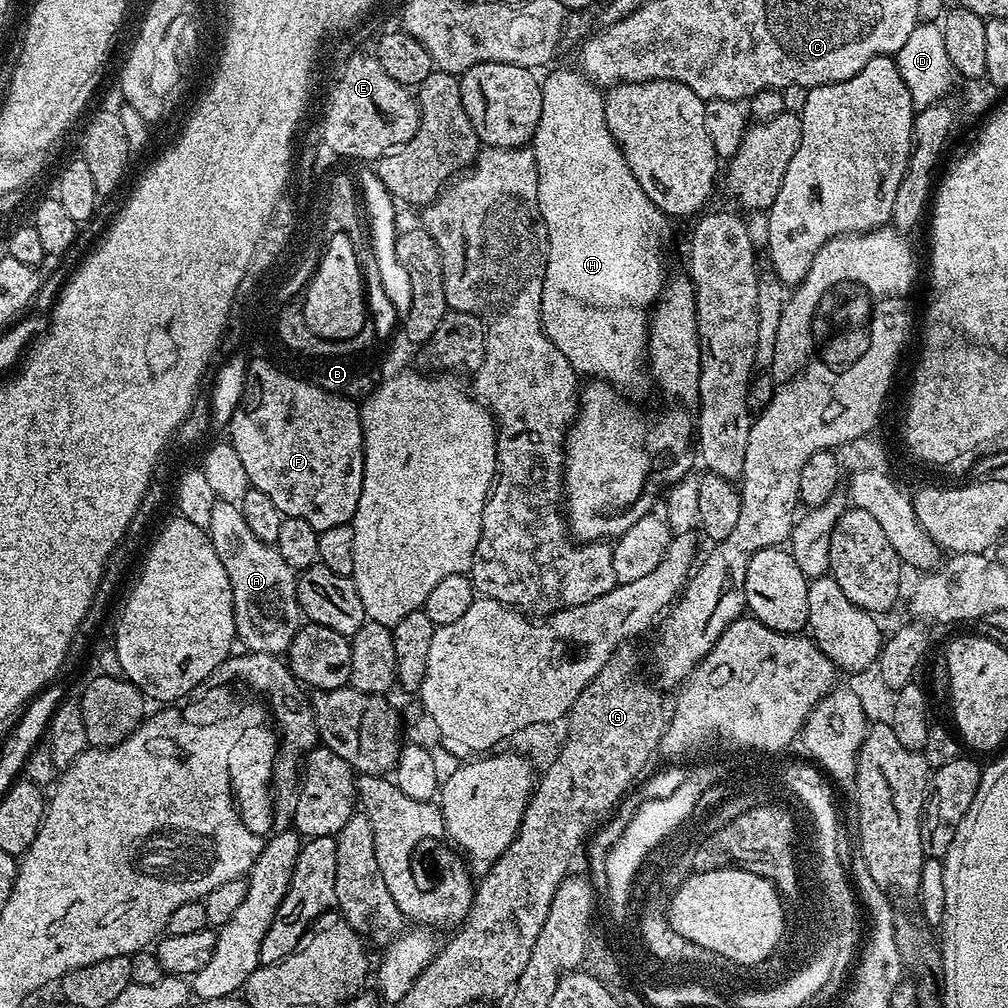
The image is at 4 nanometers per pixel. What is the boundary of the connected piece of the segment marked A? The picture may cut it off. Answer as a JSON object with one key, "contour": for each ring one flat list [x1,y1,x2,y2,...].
{"contour":[[217,500,214,510,210,513,210,526,206,531,208,537,212,539,218,559,226,569,226,578,230,578,234,622,239,643,241,645,244,643,243,647,249,652,261,652,271,656,287,653,288,647,294,640,294,634,298,634,302,623,298,590,296,589,298,573,290,566,286,566,286,561,282,558,282,554,278,554,276,547,262,542,260,538,254,538,254,532,250,530,250,526,246,526,246,518,242,514,239,504]]}

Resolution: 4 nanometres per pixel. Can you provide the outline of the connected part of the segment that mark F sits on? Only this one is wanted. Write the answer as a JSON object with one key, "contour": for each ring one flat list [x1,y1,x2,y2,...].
{"contour":[[252,358,248,360,245,390,242,392,241,401,238,402,233,417,229,420,226,429,227,439,234,446,234,450,238,450,238,458,246,470,246,478,249,485,262,490,262,494,266,494,266,498,270,498,270,502,274,502,274,506,281,514,284,516,293,516,294,518,302,518,306,522,310,522,310,526,314,526,319,533,330,530,330,526,347,524,351,521,352,515,358,510,358,498,362,494,364,435,362,434,360,417,353,412,353,408,349,407,349,404,344,404,344,401,332,400,331,397,324,396,324,393,316,391,315,388,308,388,308,385,288,380,287,376,281,376,280,369,273,372,275,366,276,364,271,359,258,358,258,360,254,360]]}

